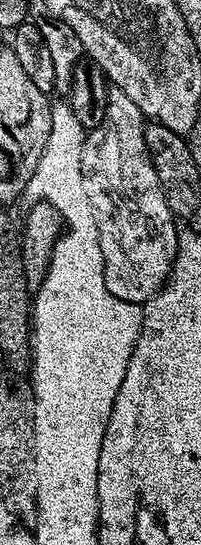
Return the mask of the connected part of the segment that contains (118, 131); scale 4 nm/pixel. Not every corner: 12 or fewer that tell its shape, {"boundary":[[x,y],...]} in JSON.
{"boundary":[[114,85],[83,142],[105,285],[140,305],[160,291],[180,232]]}

